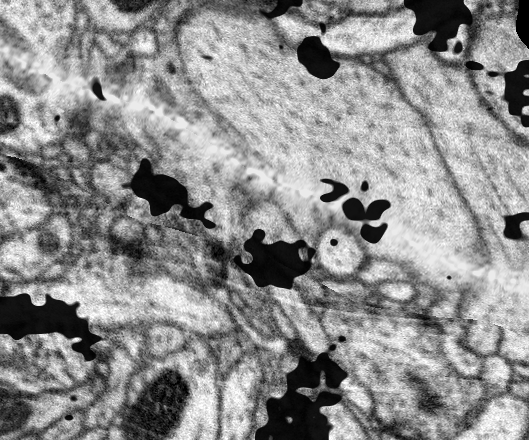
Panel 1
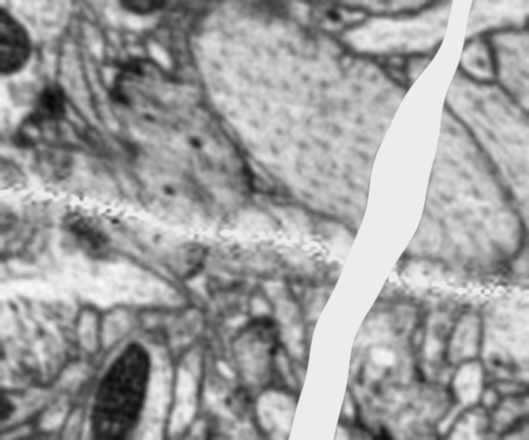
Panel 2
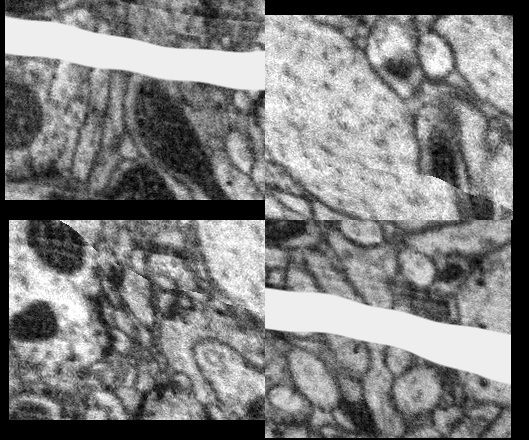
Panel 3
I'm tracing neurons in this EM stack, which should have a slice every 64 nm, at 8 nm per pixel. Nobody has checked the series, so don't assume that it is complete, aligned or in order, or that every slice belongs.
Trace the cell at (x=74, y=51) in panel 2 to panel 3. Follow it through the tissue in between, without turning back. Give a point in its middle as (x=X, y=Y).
(x=135, y=289)

